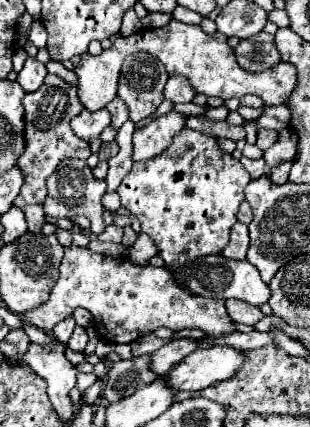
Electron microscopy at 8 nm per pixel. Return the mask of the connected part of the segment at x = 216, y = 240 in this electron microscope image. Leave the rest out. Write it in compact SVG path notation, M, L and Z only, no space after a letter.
M184 128L164 154L134 164L116 192L122 206L140 220L142 232L154 240L166 268L174 270L186 260L222 252L248 182L250 174L228 152L220 150L216 138Z

